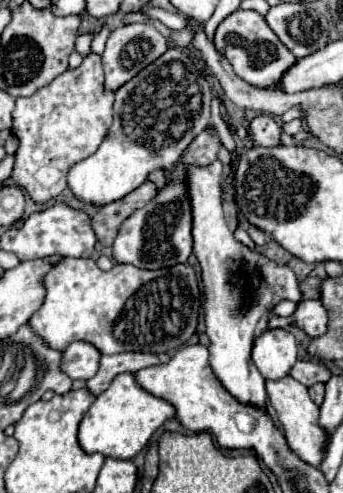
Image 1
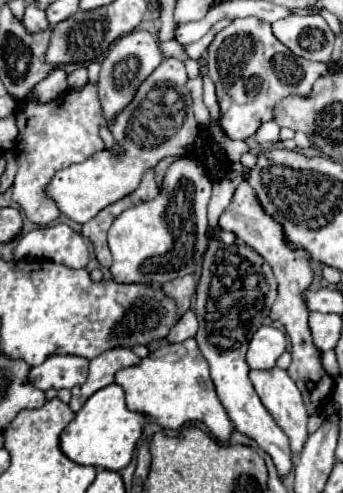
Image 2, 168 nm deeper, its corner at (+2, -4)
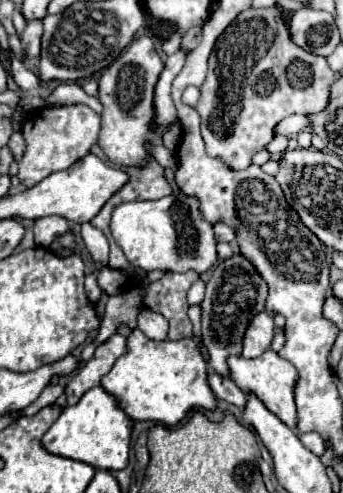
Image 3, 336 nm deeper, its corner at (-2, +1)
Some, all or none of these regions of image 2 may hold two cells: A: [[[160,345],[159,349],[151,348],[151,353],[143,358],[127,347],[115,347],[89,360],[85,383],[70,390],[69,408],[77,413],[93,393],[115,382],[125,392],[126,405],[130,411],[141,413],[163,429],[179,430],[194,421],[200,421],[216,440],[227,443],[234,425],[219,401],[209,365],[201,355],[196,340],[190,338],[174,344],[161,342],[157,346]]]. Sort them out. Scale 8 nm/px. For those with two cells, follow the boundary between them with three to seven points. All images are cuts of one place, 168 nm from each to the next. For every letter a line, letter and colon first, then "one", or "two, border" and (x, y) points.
A: two, border (141, 358), (136, 364), (121, 368), (113, 376), (114, 381)

